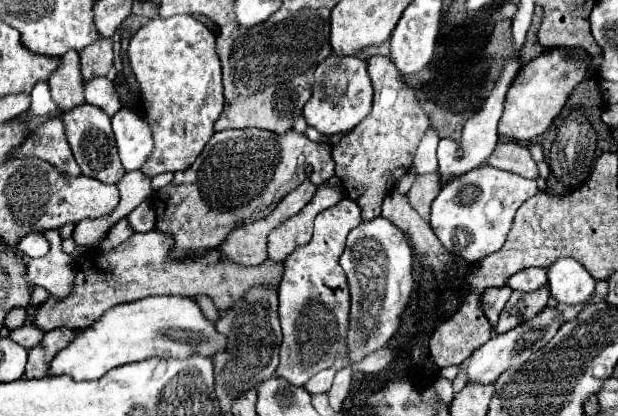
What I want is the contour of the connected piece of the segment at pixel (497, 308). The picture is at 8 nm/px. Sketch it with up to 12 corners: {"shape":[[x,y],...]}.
{"shape":[[509,287],[487,289],[483,311],[497,325],[497,317],[511,295]]}

